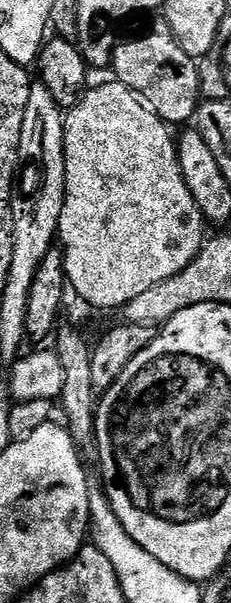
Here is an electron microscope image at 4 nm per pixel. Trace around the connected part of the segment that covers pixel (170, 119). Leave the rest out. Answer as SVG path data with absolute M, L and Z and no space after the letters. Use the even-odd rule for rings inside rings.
M163 18L157 20L152 32L138 37L137 40L128 40L125 44L124 41L117 43L112 50L110 68L111 71L116 71L115 79L124 84L131 92L136 93L165 124L175 126L175 124L184 124L187 120L189 123L195 117L196 109L202 103L200 70L197 61L192 60L190 54L186 54L186 50L182 50L182 46L178 46L167 20Z

